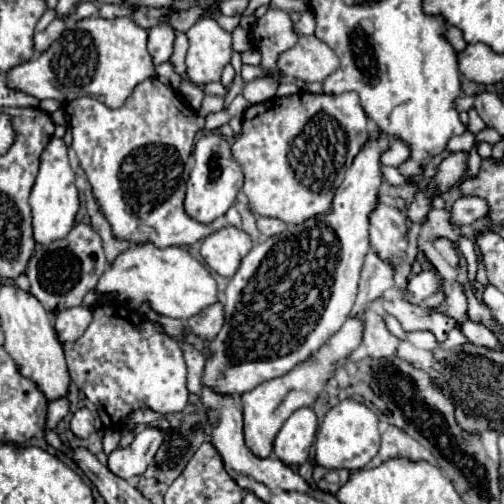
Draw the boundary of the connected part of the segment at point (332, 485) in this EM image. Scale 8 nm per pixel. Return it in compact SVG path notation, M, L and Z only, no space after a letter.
M315 466L315 472L313 472L313 480L317 482L319 490L329 494L335 494L347 482L347 476L349 476L347 470L327 470L321 466Z

